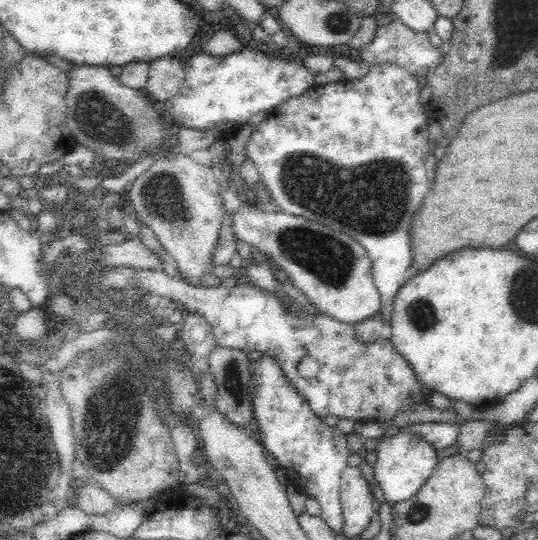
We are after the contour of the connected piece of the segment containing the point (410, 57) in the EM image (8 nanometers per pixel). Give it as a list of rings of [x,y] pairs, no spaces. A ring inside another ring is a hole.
[[[380,18],[380,24],[374,39],[358,49],[360,58],[368,65],[396,64],[405,67],[408,73],[417,78],[426,76],[431,69],[443,61],[440,49],[432,45],[429,34],[412,31],[399,18],[397,20]]]

